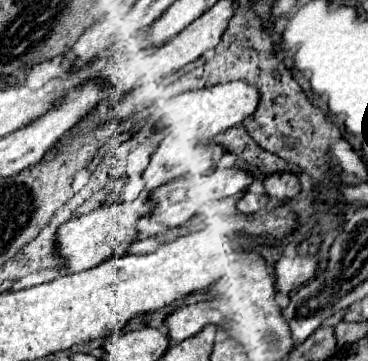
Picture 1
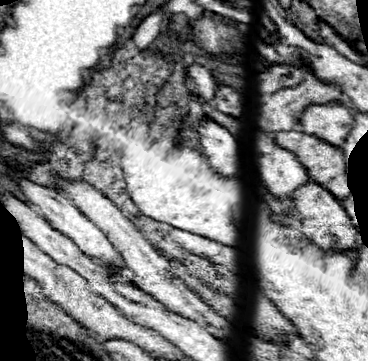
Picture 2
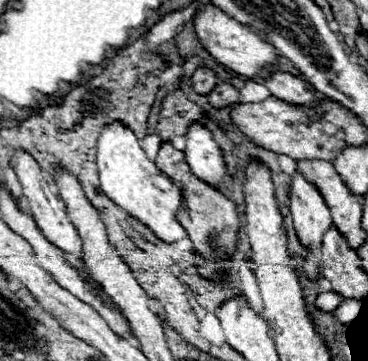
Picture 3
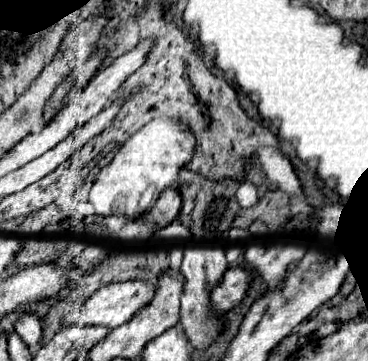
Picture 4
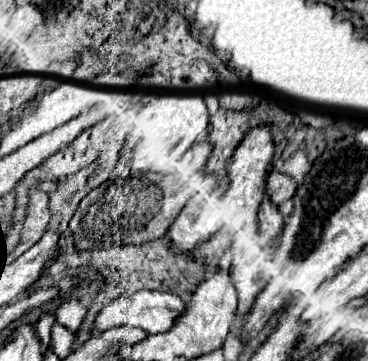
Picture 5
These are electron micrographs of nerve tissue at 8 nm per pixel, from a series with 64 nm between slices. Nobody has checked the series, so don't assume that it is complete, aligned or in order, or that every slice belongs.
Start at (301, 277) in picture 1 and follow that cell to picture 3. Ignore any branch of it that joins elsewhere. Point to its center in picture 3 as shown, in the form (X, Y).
(286, 86)

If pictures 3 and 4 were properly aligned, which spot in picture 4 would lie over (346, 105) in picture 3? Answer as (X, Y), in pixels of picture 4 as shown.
(235, 338)

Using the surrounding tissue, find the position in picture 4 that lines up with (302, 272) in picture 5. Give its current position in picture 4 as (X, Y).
(267, 275)

